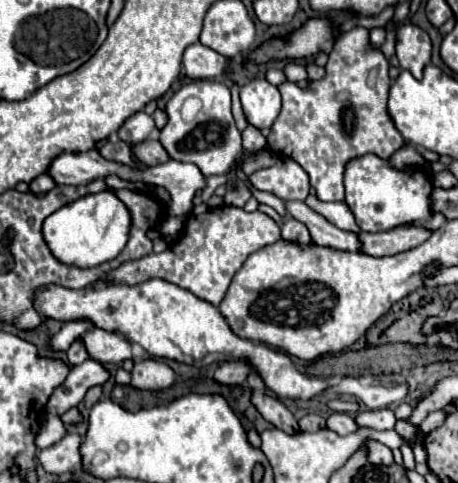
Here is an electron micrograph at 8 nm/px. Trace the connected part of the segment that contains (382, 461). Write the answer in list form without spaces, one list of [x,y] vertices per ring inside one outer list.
[[[367,441],[369,447],[369,463],[373,465],[391,465],[393,463],[393,453],[389,447],[377,443],[377,441]]]

